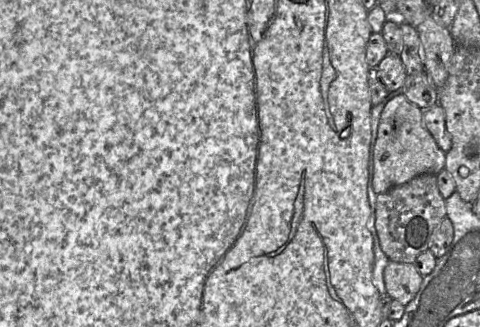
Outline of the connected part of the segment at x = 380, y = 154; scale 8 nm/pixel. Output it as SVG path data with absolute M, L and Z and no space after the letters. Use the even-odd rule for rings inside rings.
M405 95L392 98L382 110L373 153L373 190L383 194L422 174L437 175L445 169L445 156L425 127L423 110Z

